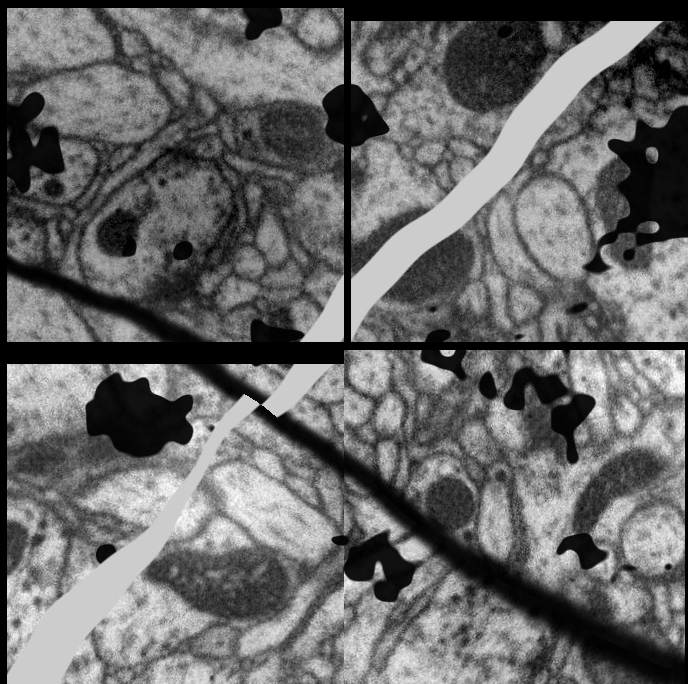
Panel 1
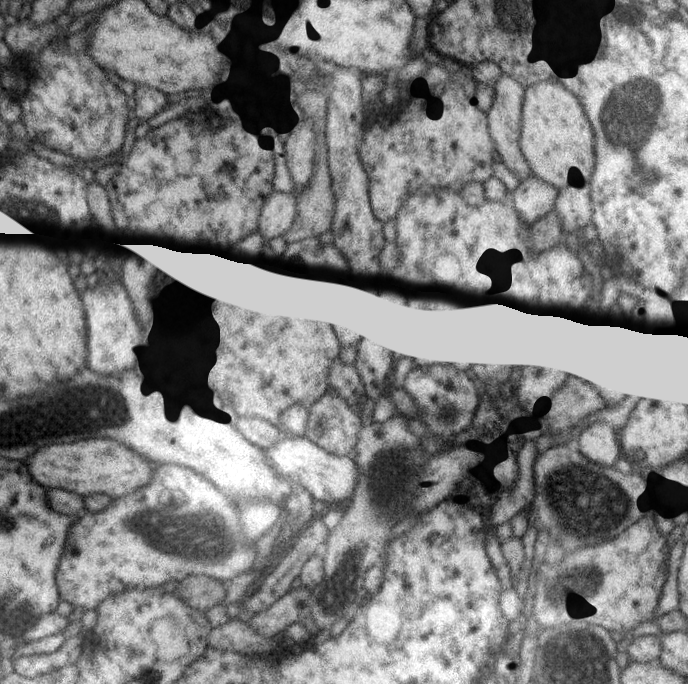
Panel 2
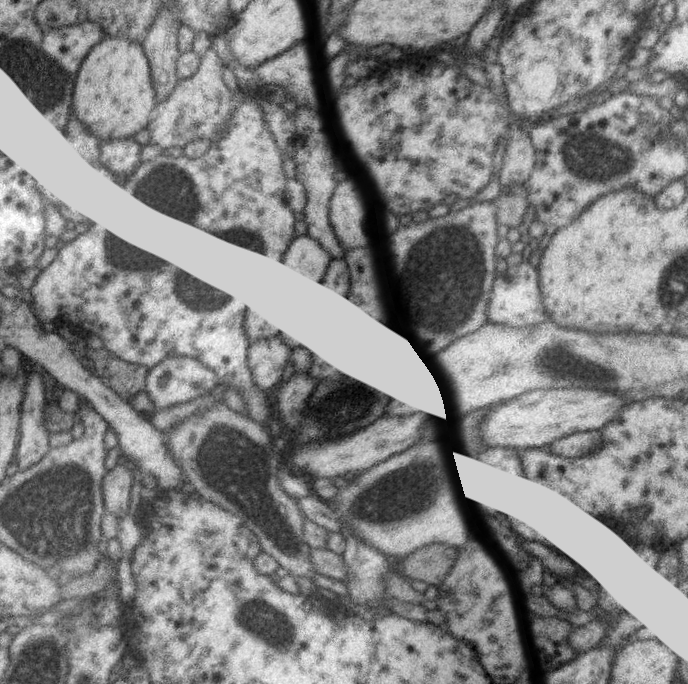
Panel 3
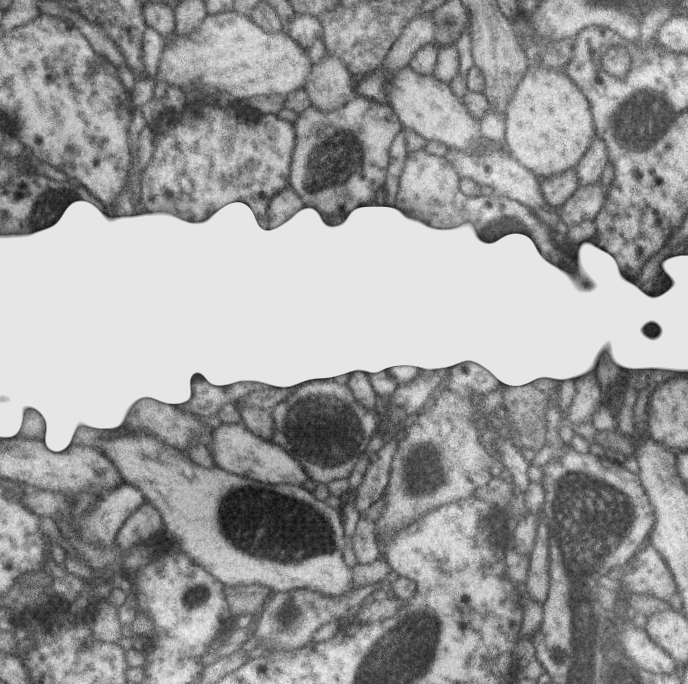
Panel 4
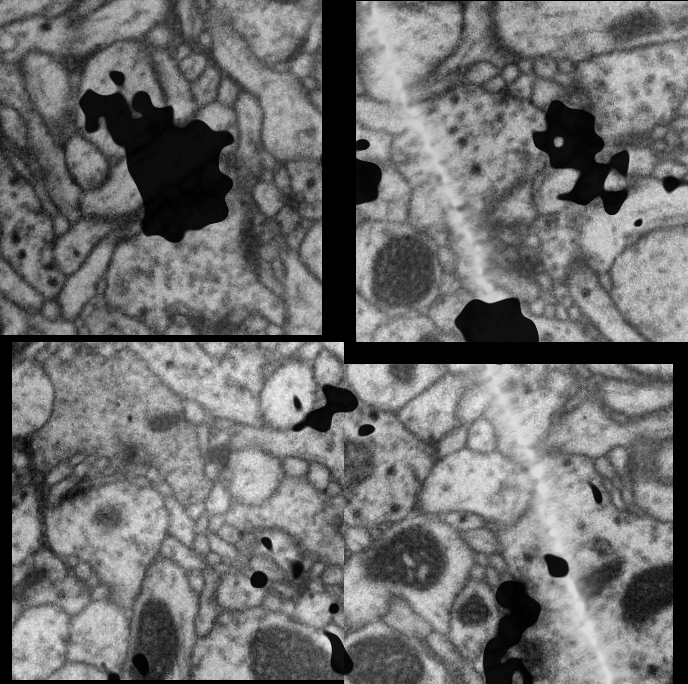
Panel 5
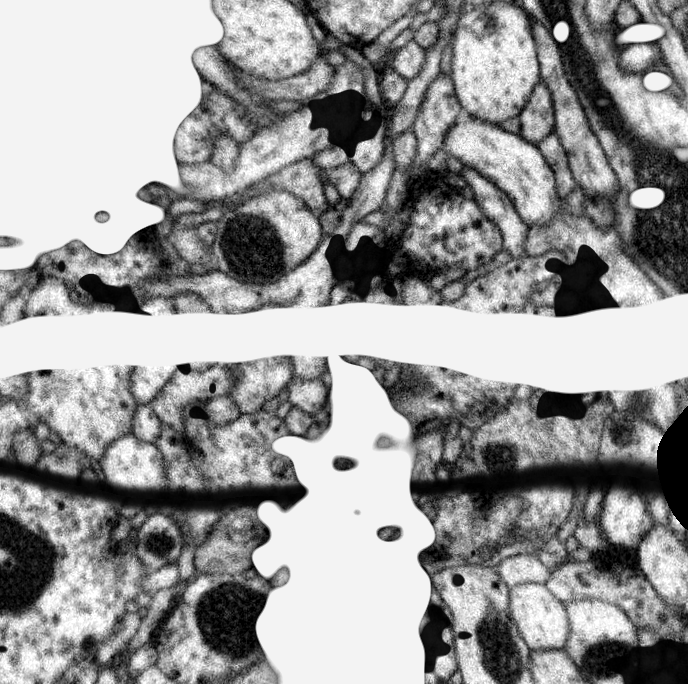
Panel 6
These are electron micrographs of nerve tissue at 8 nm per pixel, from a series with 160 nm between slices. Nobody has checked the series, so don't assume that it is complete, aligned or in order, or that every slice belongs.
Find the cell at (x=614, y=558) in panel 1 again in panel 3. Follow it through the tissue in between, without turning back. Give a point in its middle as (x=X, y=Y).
(x=35, y=443)

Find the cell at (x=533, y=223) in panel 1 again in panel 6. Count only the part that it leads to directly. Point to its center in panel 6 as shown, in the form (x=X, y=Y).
(x=493, y=64)

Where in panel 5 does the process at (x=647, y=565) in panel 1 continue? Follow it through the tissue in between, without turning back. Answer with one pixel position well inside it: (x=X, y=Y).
(x=18, y=402)

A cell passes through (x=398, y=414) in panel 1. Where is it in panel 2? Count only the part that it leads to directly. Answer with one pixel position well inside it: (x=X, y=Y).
(x=373, y=364)

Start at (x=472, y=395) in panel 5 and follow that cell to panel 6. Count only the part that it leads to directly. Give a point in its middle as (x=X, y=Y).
(x=188, y=386)

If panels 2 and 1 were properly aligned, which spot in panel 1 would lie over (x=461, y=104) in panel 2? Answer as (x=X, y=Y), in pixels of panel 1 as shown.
(x=427, y=178)

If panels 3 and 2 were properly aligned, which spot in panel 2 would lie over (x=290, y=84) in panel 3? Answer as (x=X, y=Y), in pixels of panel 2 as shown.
(x=380, y=119)

